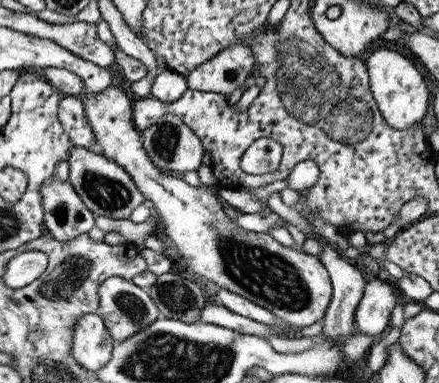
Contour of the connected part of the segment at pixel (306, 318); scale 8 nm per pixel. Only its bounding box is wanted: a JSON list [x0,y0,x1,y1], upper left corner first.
[79,85,331,328]

